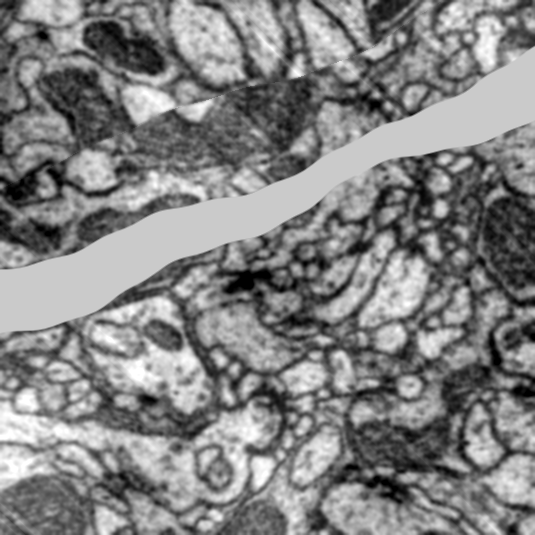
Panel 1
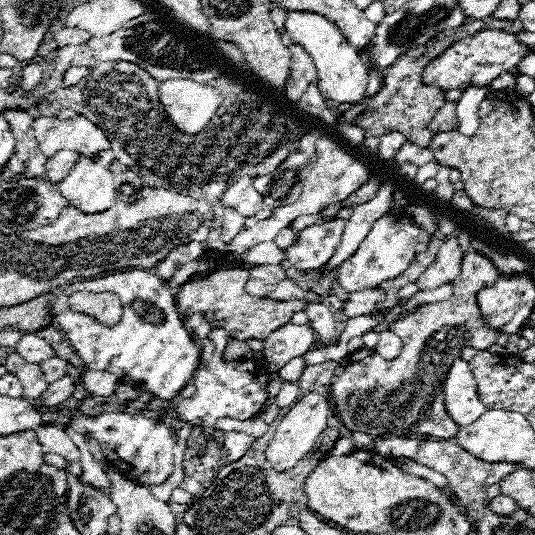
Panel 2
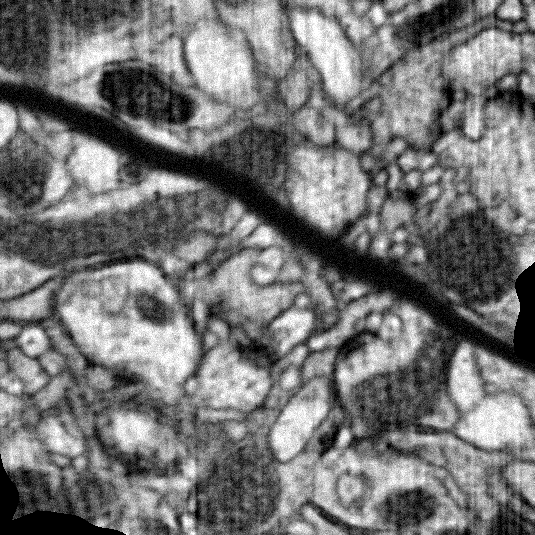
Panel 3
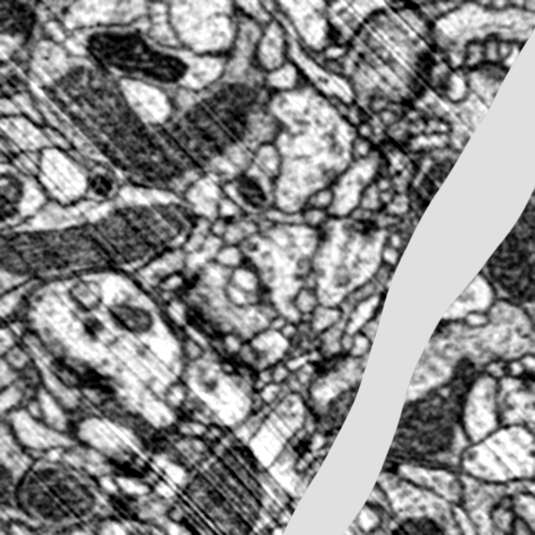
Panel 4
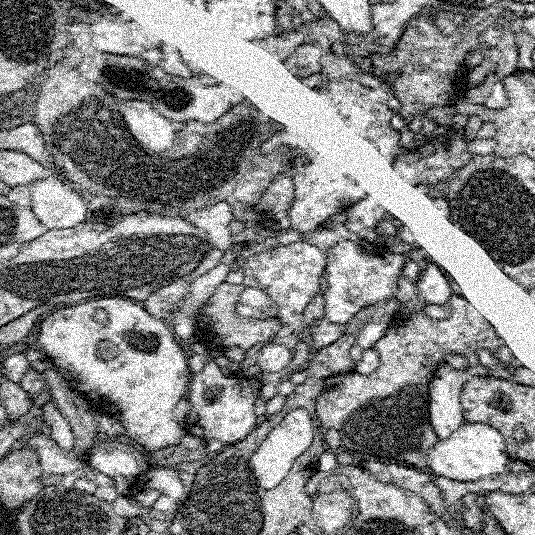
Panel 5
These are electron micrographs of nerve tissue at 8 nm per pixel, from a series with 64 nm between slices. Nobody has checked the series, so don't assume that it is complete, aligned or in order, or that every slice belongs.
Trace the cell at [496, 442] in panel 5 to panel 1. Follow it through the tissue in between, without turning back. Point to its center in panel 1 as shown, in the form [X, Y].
[521, 481]

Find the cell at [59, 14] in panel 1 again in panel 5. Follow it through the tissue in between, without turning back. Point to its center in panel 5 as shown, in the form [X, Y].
[110, 35]

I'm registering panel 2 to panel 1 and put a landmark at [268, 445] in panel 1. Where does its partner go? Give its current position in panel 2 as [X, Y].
[248, 420]

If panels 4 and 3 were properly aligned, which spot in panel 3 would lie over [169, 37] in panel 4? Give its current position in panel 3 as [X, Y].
[182, 74]

